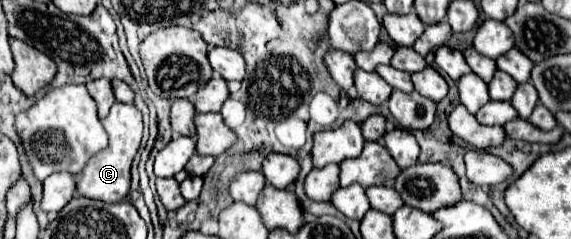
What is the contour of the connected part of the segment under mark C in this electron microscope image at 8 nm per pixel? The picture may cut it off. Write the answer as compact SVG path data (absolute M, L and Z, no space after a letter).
M115 103L111 107L109 115L103 119L103 127L109 135L109 145L103 151L99 151L97 155L93 155L89 159L89 163L85 165L85 169L81 171L81 177L77 179L77 193L87 197L87 199L115 203L115 201L123 201L129 193L129 185L131 185L129 171L131 171L131 163L133 163L133 157L139 149L141 135L143 135L141 111L135 105Z

